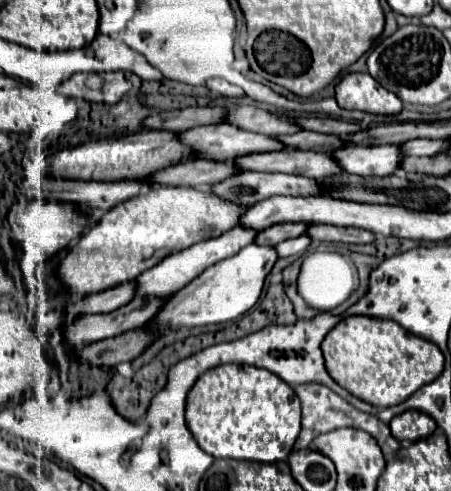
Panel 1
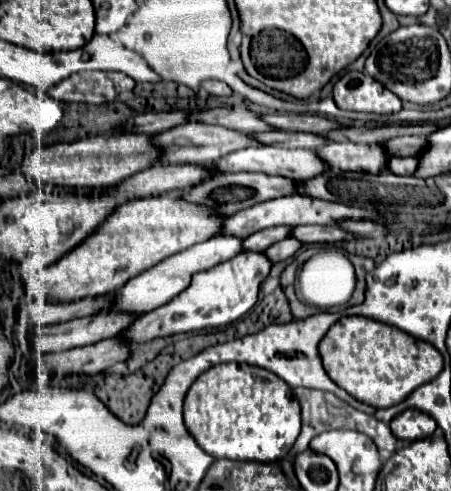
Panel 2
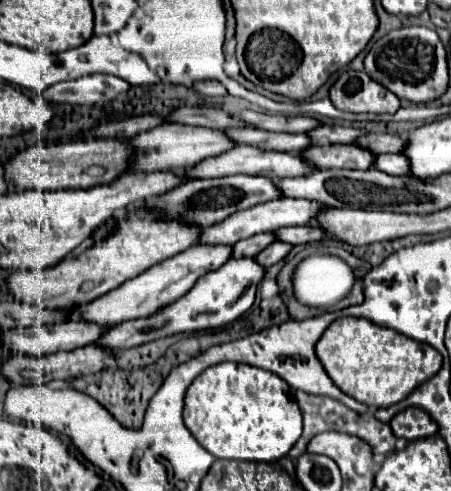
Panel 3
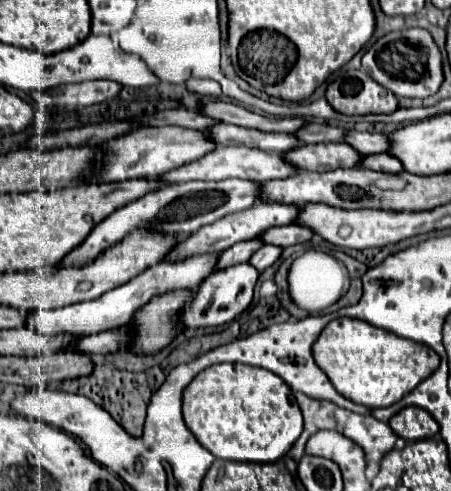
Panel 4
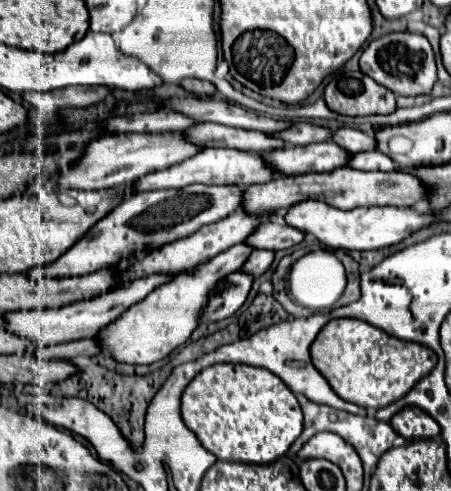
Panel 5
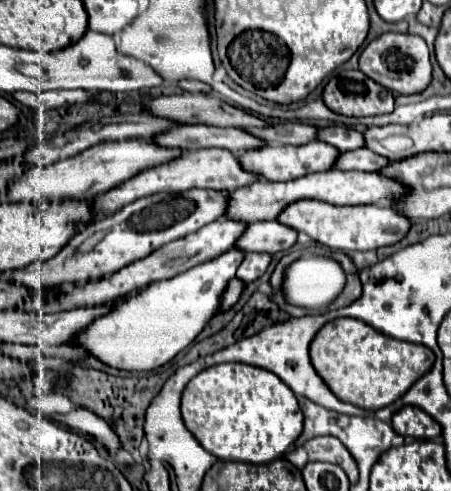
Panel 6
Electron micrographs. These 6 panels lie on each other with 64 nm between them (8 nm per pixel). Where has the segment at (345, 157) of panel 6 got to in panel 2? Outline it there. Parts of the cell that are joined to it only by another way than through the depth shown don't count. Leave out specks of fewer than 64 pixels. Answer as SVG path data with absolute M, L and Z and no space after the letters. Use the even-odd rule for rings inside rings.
M390 156L388 160L388 170L400 176L412 176L418 168L418 158L398 158L398 156Z

